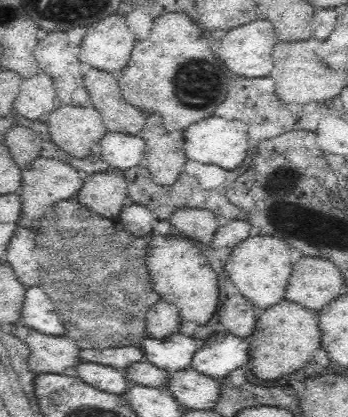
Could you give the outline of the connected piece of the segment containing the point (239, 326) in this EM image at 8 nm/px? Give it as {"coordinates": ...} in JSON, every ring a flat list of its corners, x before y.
{"coordinates":[[242,294,228,297,218,309,220,322,234,336,240,338,249,337,257,323,257,315,253,307,253,303,245,299]]}

